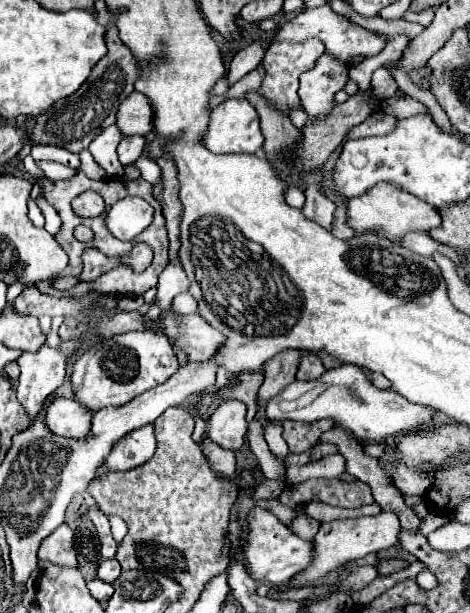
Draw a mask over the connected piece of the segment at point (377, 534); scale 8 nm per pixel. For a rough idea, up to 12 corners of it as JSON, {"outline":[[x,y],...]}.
{"outline":[[395,513],[321,523],[313,561],[287,585],[257,594],[299,589],[347,561],[399,541]]}

